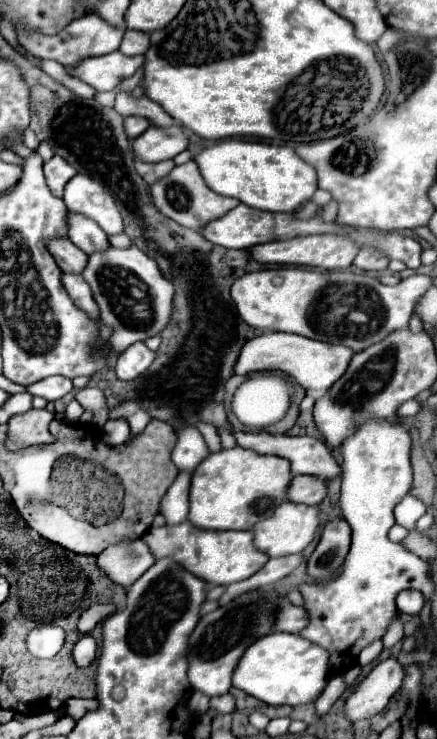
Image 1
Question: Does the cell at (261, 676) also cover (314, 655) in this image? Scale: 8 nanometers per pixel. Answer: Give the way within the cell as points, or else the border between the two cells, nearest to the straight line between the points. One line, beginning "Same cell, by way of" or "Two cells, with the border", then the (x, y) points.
Same cell, by way of (302, 660)

